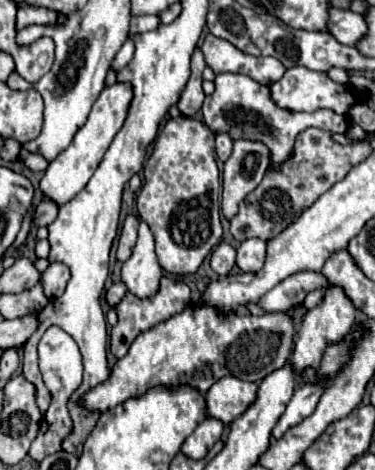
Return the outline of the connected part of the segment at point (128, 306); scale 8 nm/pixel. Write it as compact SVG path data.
M162 276L160 290L158 290L152 298L140 300L140 298L136 298L134 294L126 292L126 296L122 298L122 302L116 306L118 324L112 328L112 336L110 336L110 350L112 350L112 354L114 354L116 358L122 358L122 356L128 352L132 340L134 340L140 332L146 332L146 330L150 330L152 326L164 322L166 318L178 314L178 312L184 310L188 304L190 304L190 288L188 288L184 282L166 278L166 276Z

